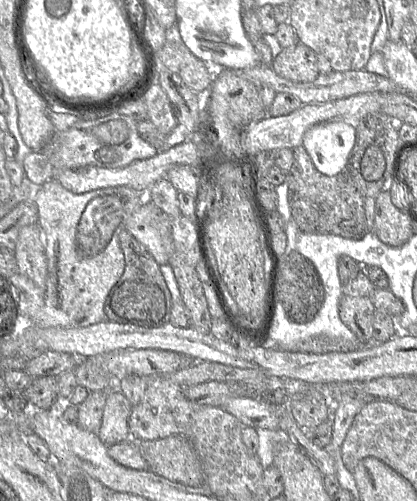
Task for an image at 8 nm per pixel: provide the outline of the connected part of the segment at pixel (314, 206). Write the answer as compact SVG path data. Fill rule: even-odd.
M306 149L293 150L294 162L288 173L288 204L291 217L299 231L309 234L330 234L359 240L368 233L362 192L346 170L335 176L326 176L314 166Z

